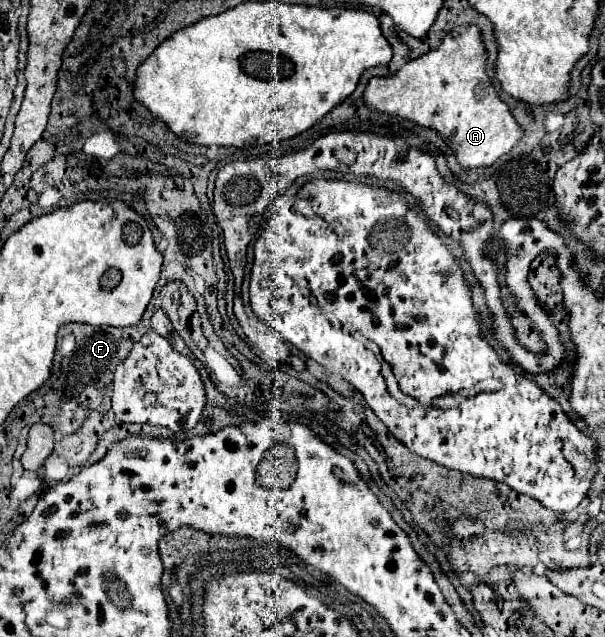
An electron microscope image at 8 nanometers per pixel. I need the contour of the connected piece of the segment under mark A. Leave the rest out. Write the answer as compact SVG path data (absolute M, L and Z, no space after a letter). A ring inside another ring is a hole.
M457 26L451 30L441 46L429 54L423 54L417 60L407 62L399 72L389 78L371 78L365 88L365 106L369 110L381 112L385 116L397 116L401 120L409 120L415 126L435 130L441 138L453 140L453 156L457 158L463 170L487 168L503 154L511 152L511 148L521 140L523 130L511 116L507 104L495 92L487 72L485 72L485 50L479 38L477 26Z

